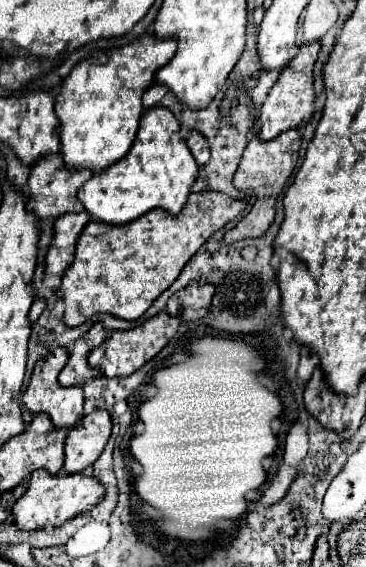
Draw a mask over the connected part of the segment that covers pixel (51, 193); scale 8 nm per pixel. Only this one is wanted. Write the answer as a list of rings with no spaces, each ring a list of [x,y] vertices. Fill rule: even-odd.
[[[49,155],[47,159],[35,163],[31,167],[29,179],[27,179],[27,211],[35,209],[37,219],[57,219],[65,213],[83,213],[83,205],[77,199],[79,187],[83,187],[85,181],[89,181],[91,171],[69,171],[61,155]]]

